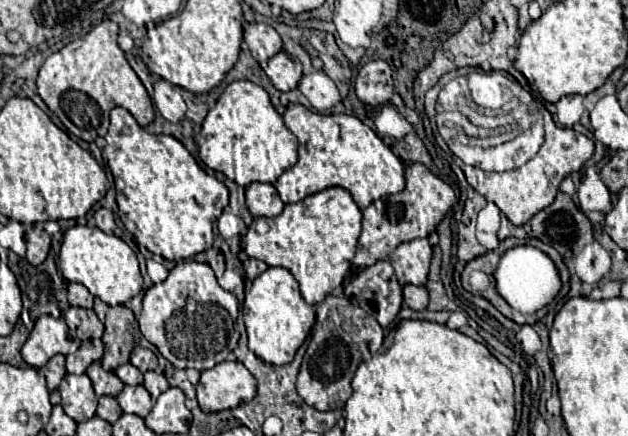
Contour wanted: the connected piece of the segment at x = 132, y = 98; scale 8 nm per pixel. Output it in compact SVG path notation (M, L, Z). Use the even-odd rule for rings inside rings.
M109 18L97 24L89 34L51 54L39 70L37 90L63 126L85 142L93 142L97 138L101 116L113 106L127 108L141 126L147 126L153 120L151 98L139 76L125 60L125 54L117 44L117 24Z

